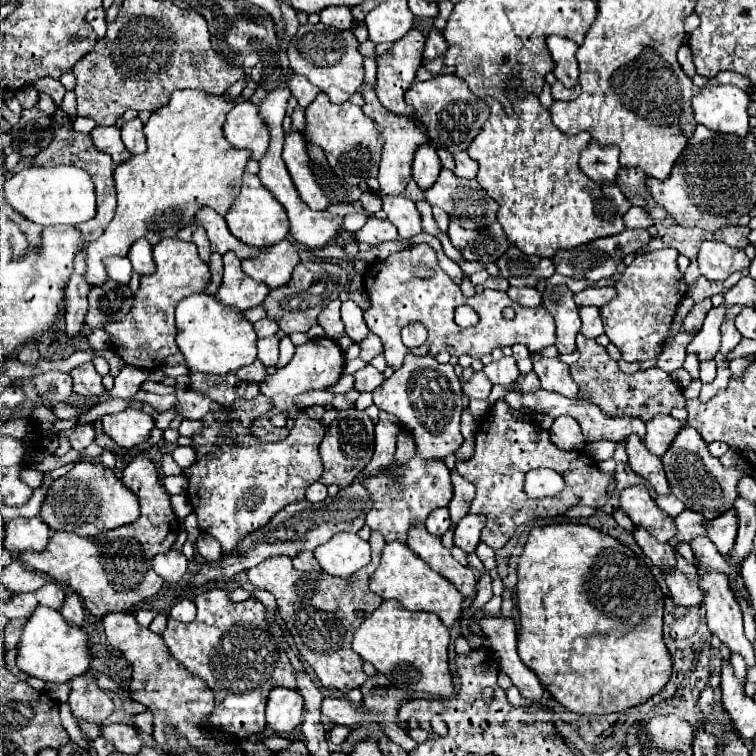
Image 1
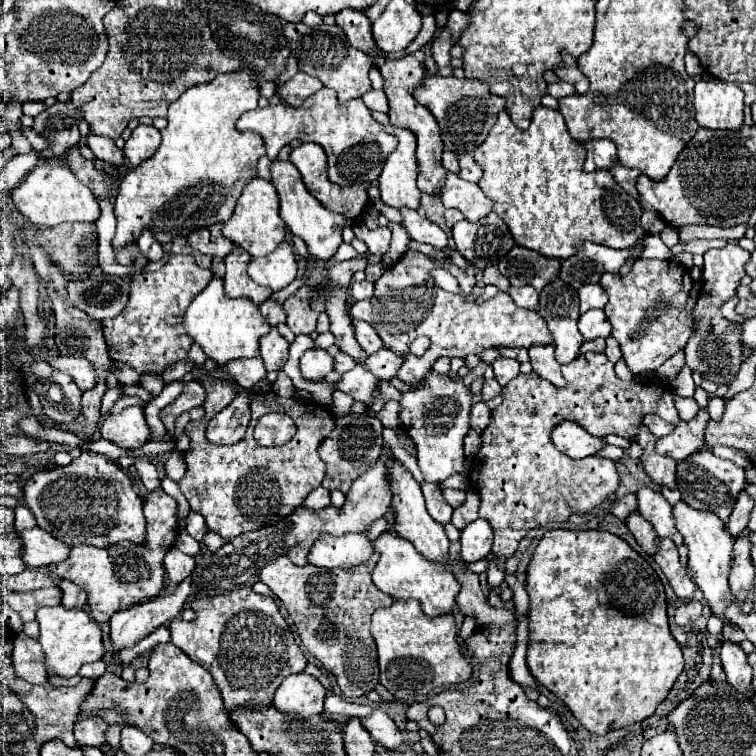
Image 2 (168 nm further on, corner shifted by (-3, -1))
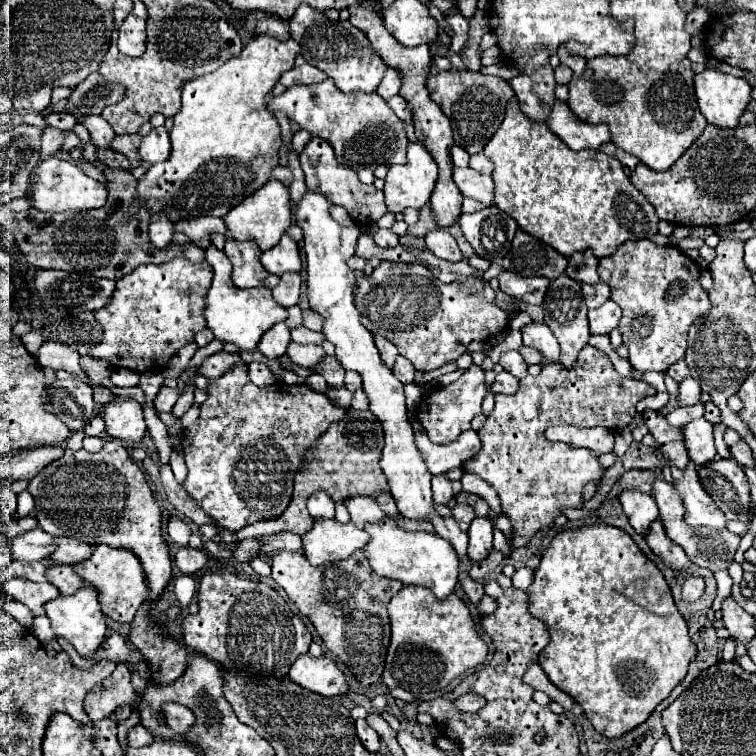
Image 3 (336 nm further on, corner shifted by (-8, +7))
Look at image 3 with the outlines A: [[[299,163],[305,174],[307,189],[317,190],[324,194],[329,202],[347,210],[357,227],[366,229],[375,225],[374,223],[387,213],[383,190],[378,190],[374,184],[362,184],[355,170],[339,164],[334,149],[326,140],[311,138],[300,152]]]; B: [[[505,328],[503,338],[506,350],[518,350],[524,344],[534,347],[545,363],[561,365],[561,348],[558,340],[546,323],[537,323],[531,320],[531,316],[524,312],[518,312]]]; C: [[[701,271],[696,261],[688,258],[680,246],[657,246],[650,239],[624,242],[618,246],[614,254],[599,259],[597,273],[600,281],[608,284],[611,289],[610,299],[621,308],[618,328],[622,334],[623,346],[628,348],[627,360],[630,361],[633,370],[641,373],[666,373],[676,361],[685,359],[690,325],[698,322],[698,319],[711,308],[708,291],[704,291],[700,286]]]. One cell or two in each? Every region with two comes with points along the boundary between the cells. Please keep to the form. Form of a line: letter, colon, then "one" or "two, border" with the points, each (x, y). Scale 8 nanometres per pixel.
A: one
B: two, border (533, 321), (526, 323), (520, 330), (520, 337), (523, 343)
C: one

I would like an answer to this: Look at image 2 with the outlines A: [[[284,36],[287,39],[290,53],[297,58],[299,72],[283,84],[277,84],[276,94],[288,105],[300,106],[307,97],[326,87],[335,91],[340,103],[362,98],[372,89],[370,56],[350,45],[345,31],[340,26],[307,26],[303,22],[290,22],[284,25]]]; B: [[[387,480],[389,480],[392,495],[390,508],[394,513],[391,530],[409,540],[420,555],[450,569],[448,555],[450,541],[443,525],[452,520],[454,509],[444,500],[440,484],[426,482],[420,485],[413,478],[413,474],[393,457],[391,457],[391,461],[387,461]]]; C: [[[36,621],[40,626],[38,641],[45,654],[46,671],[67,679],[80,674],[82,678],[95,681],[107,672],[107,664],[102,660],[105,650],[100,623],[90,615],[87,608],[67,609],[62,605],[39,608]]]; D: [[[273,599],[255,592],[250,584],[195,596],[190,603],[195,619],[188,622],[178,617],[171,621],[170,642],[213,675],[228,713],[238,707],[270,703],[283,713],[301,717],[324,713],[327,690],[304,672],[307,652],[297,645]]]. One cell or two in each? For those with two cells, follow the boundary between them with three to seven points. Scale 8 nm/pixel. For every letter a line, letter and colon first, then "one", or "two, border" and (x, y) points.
A: two, border (299, 71), (304, 71), (317, 78), (324, 86)
B: two, border (421, 485), (420, 489), (426, 510), (442, 525)
C: two, border (101, 660), (98, 659), (85, 663), (78, 670), (78, 673)
D: two, border (303, 672), (299, 671), (288, 675), (274, 691), (272, 703)

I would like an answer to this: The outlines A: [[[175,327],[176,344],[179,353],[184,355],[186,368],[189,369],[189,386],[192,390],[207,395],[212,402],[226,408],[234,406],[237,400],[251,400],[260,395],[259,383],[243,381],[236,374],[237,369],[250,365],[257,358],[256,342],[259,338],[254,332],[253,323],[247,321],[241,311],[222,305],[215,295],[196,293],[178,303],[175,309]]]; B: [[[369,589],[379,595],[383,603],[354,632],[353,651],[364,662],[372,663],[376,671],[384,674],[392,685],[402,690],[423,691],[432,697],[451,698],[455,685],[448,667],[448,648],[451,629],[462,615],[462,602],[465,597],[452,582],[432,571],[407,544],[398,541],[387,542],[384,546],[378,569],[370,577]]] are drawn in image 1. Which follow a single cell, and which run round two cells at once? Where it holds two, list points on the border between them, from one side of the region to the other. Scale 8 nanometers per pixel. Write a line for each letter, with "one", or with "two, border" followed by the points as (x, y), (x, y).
A: two, border (235, 373), (231, 371), (223, 377), (210, 376), (204, 373), (189, 374)
B: two, border (383, 600), (395, 599), (408, 609), (433, 612), (450, 629)

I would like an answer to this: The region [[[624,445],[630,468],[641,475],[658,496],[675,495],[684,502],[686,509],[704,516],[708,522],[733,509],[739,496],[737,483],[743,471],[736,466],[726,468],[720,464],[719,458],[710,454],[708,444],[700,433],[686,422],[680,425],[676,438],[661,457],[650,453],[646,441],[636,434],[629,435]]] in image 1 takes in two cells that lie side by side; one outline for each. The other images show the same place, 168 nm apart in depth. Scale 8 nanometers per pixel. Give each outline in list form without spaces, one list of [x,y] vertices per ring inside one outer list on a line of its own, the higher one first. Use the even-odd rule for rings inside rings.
[[[686,422],[680,425],[676,438],[661,455],[661,461],[671,494],[683,501],[686,509],[704,516],[708,522],[733,509],[739,496],[737,483],[743,471],[736,466],[726,468],[720,464],[719,458],[710,454],[708,444],[700,433]]]
[[[632,434],[626,438],[624,445],[628,453],[630,468],[646,480],[658,496],[671,494],[670,486],[666,478],[661,457],[648,451],[646,441]]]

